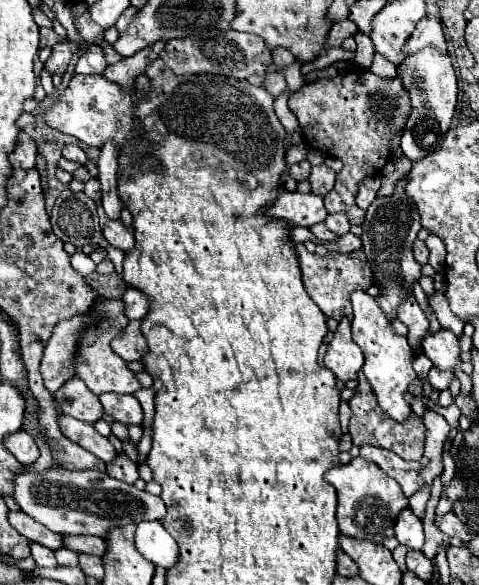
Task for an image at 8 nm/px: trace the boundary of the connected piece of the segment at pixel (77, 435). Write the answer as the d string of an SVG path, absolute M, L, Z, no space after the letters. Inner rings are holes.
M59 416L57 422L59 422L61 434L67 440L71 440L71 442L79 444L81 448L89 450L91 454L95 454L103 462L111 462L117 456L115 454L115 448L111 446L111 442L105 436L101 436L91 424L81 422L81 420L75 420L71 416Z

